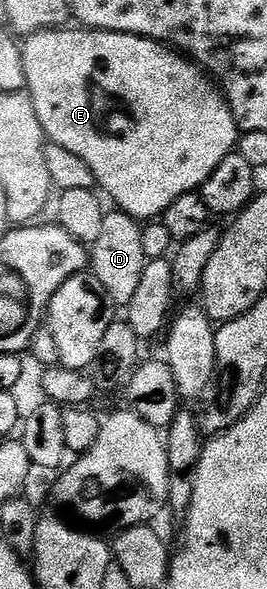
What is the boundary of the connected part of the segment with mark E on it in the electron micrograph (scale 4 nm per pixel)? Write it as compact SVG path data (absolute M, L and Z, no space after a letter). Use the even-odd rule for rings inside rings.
M87 28L72 29L39 30L36 34L27 35L22 42L20 55L24 61L26 84L30 88L34 112L38 112L38 120L42 124L47 141L58 144L69 152L74 152L74 156L86 160L86 164L90 164L90 172L94 172L96 177L96 186L105 195L108 193L120 205L117 207L123 213L137 220L159 219L166 212L166 208L170 208L170 204L178 200L178 196L186 196L199 191L204 181L214 172L214 168L218 168L218 164L222 164L222 160L226 160L226 156L230 156L237 149L238 131L232 110L228 106L228 100L201 67L171 46L137 34L119 34L113 30L89 30Z

